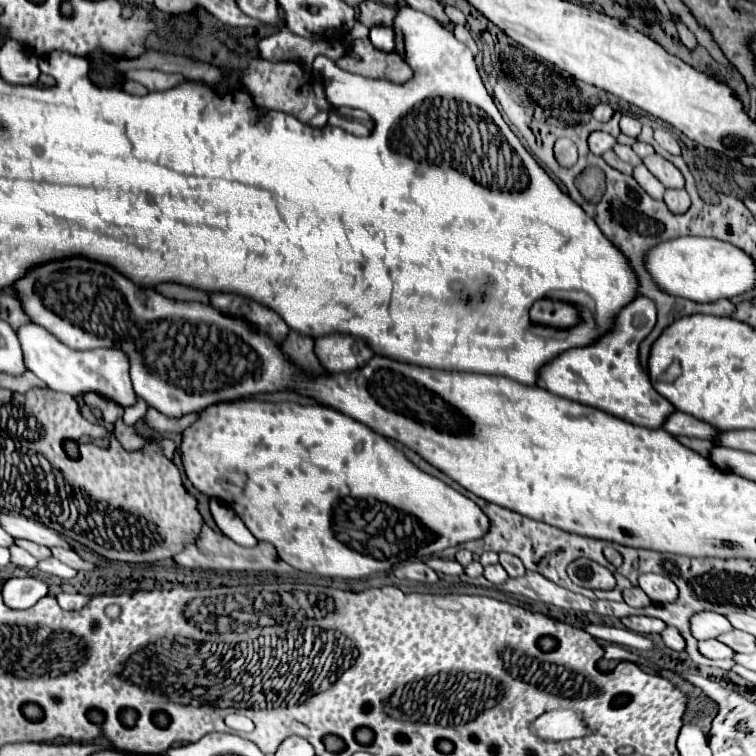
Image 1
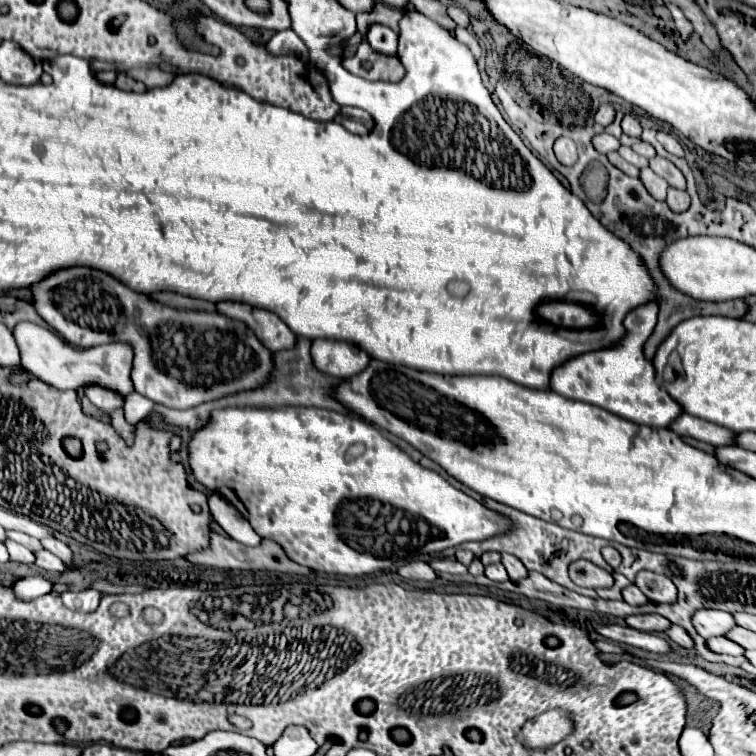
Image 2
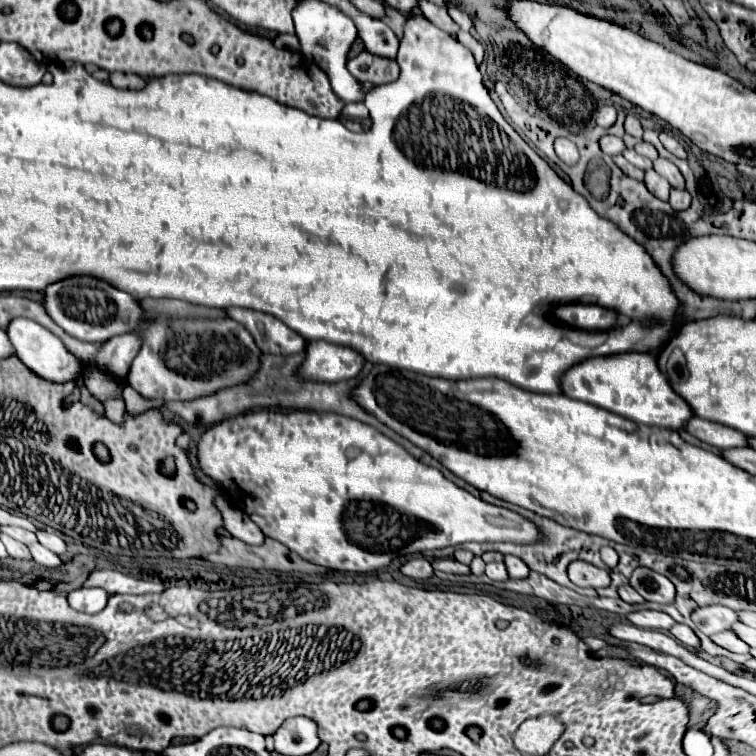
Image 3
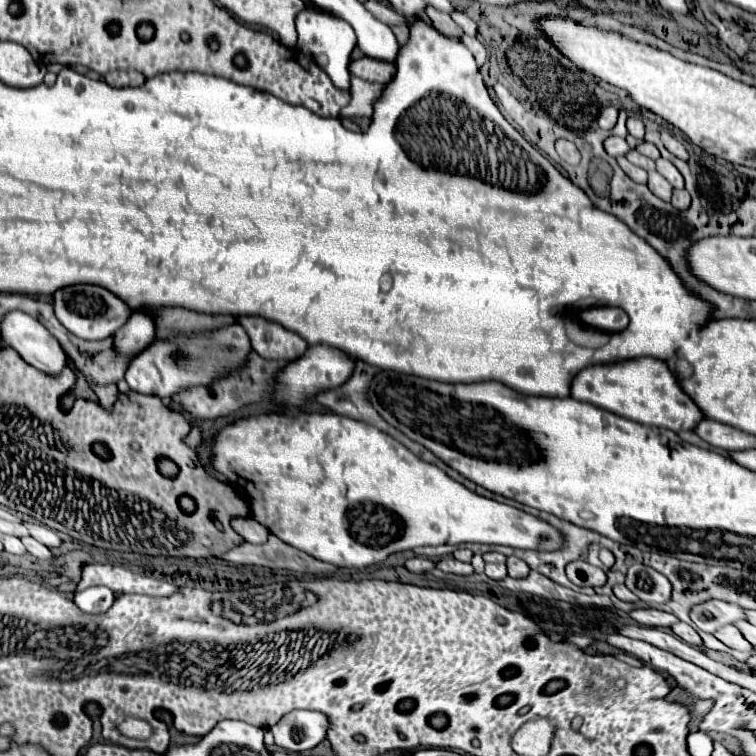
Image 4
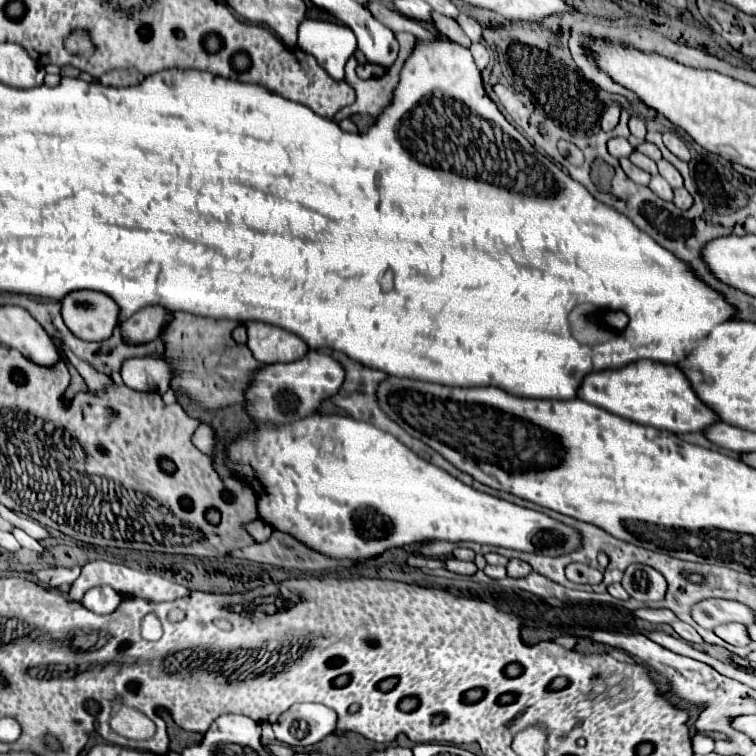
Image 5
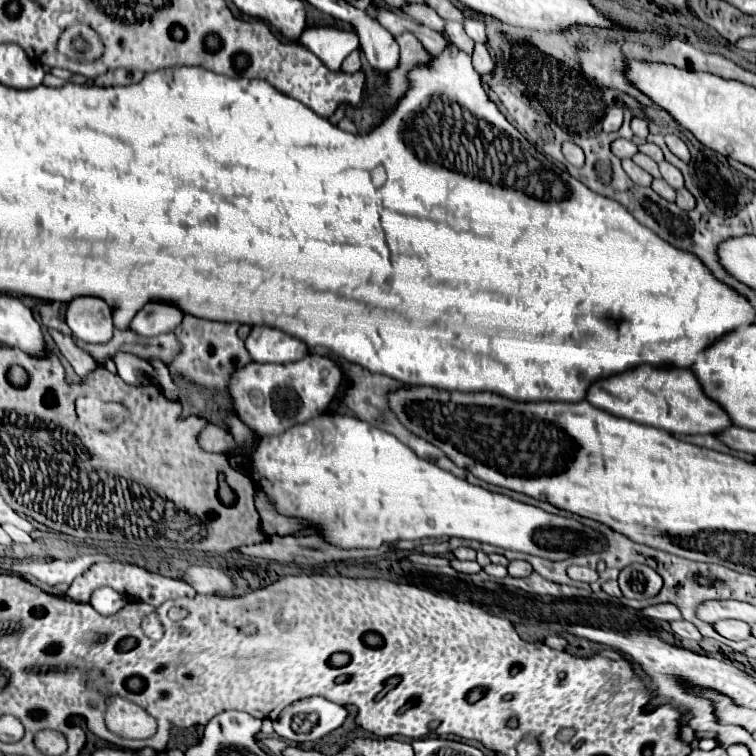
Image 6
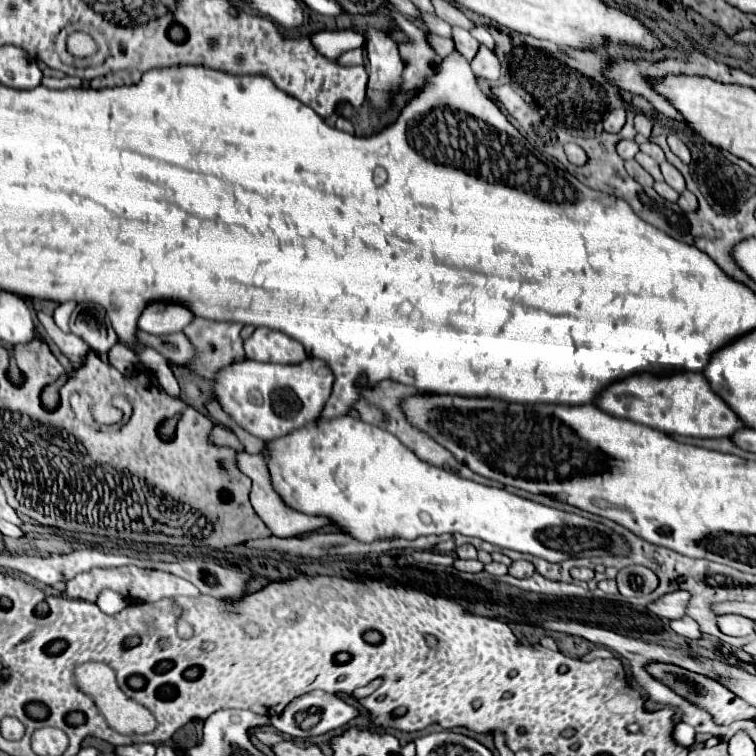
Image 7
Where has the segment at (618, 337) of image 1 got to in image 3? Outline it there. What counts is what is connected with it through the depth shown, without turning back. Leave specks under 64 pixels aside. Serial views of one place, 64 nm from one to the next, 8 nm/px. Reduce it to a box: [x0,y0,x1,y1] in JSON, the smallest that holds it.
[562,352,694,430]

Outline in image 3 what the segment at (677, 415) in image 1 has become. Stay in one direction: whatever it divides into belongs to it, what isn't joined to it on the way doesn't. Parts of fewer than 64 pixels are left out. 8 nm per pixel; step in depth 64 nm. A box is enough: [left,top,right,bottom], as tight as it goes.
[684,416,748,450]

